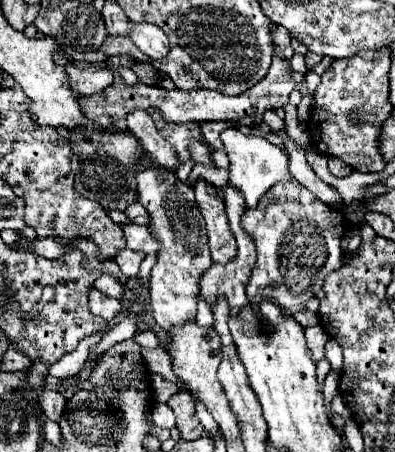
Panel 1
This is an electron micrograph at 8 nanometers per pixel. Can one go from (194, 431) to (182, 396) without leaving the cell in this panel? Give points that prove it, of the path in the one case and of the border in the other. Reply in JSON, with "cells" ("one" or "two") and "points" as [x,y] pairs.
{"cells":"one","points":[[188,435]]}

